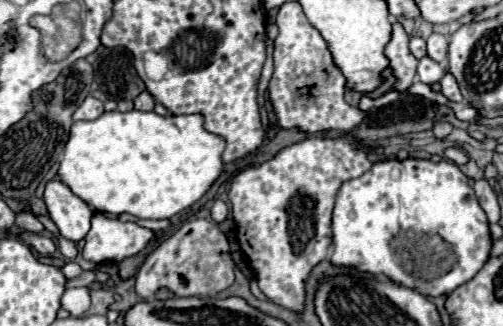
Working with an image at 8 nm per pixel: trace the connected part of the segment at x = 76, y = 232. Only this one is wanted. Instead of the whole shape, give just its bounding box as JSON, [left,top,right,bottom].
[43,178,93,242]

